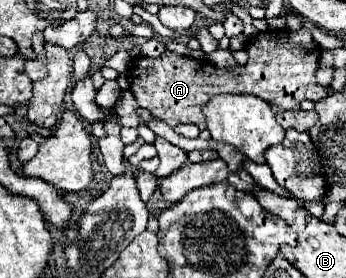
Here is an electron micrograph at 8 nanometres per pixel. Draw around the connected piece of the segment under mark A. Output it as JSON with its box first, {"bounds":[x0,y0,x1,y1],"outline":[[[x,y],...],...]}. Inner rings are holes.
{"bounds":[129,28,327,130],"outline":[[[307,28],[299,32],[261,32],[247,42],[247,52],[249,60],[237,74],[219,70],[207,60],[193,60],[173,52],[163,54],[159,60],[143,56],[129,64],[129,88],[141,108],[151,110],[151,114],[163,122],[171,122],[171,128],[181,122],[193,122],[199,130],[205,130],[203,108],[217,94],[255,94],[281,110],[299,110],[303,100],[319,102],[327,96],[327,90],[315,82],[315,72],[319,68],[319,46]]]}

